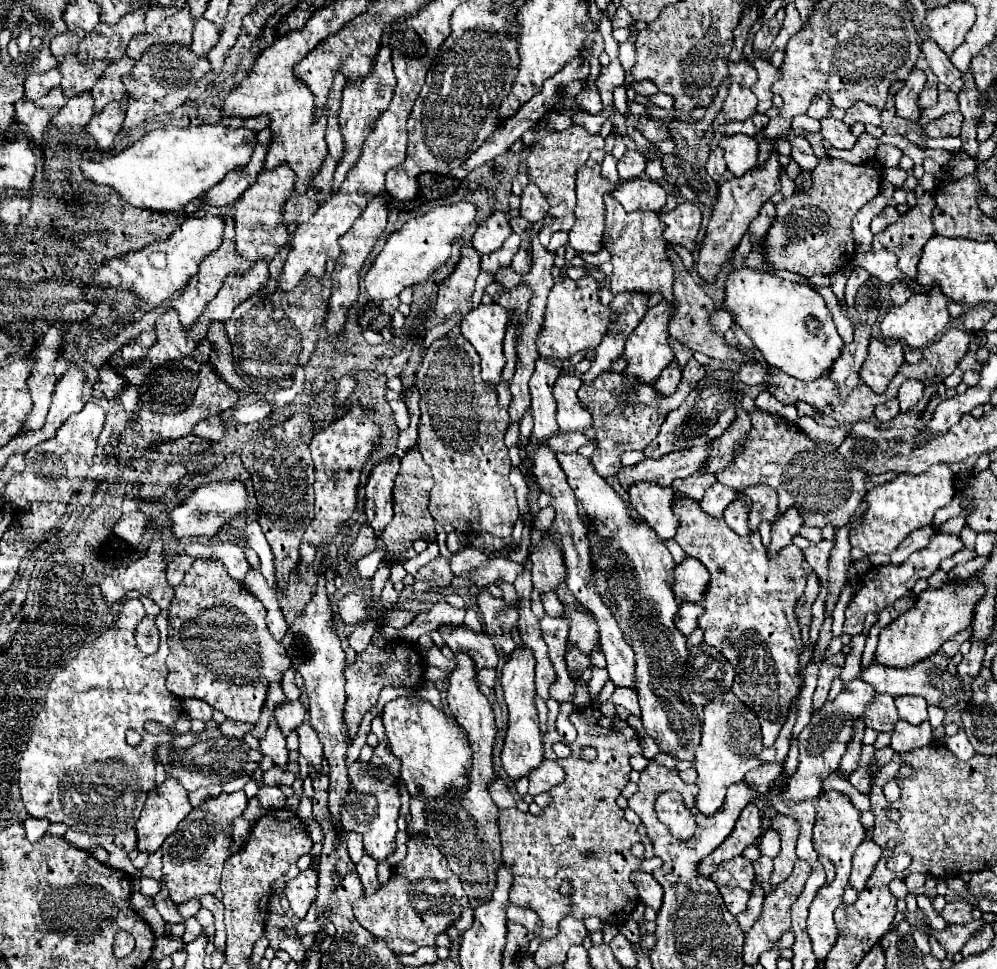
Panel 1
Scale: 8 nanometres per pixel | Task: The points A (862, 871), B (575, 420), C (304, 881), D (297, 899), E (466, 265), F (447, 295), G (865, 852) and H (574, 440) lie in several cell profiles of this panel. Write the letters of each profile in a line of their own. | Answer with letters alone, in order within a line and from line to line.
A G
B
C D
E F
H

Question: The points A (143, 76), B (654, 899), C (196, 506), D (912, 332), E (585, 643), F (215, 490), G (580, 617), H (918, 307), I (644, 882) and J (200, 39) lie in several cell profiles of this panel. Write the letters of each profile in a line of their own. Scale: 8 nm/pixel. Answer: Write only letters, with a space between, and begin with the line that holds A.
A
B I
C F
D H
E G
J

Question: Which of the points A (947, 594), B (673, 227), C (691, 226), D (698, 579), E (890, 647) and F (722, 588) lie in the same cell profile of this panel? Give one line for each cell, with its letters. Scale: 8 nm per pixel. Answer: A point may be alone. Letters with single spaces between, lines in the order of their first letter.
A E
B C
D
F

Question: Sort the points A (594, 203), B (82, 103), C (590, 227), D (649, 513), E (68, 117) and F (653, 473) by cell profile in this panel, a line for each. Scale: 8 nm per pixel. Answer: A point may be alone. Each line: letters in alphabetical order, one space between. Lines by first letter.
A C
B E
D
F

